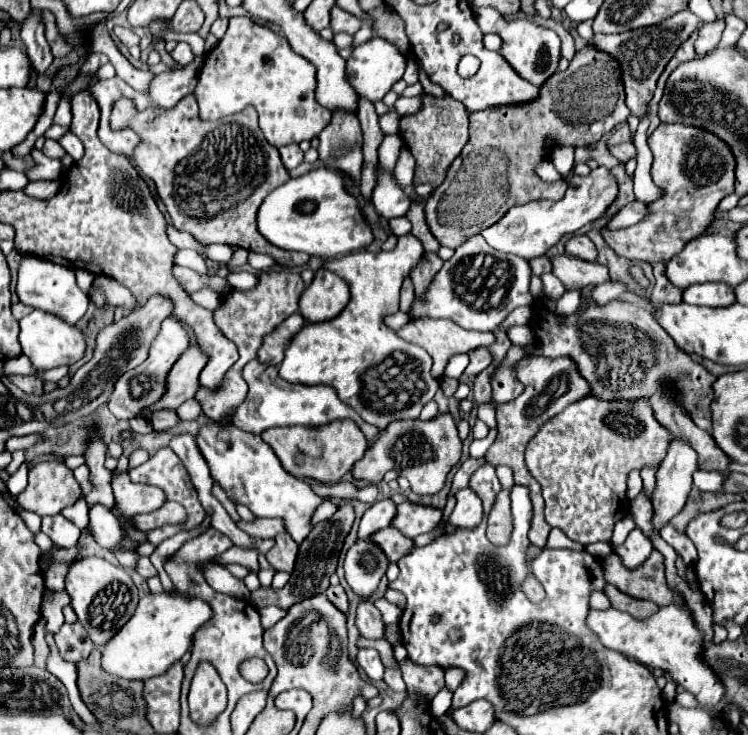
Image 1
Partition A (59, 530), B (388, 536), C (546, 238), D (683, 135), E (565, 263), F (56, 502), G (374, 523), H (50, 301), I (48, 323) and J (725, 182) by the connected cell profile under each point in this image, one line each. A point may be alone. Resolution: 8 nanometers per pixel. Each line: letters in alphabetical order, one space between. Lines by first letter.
A
B
C
D J
E
F
G
H
I

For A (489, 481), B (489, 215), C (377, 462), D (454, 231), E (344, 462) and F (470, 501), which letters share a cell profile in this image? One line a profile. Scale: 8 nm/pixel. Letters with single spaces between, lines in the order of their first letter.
A
B D
C
E
F

